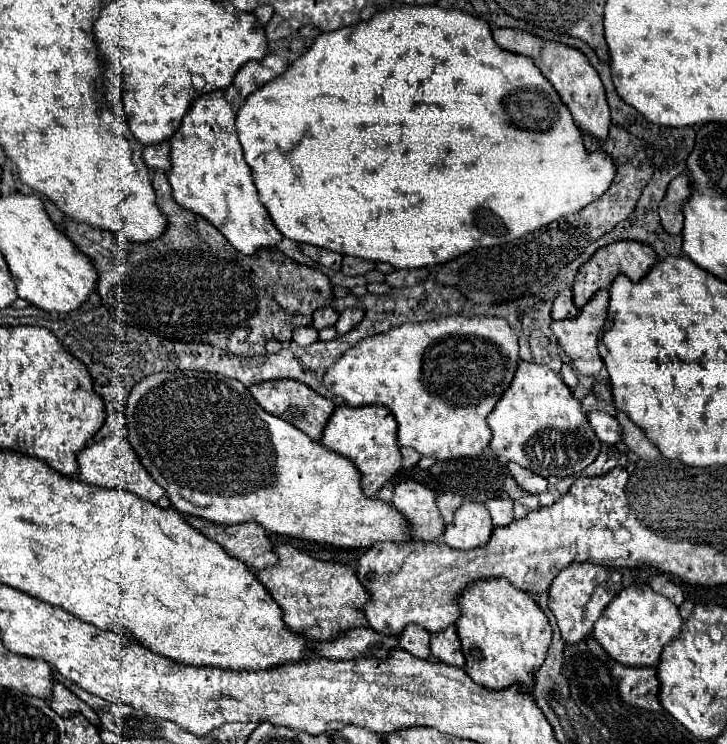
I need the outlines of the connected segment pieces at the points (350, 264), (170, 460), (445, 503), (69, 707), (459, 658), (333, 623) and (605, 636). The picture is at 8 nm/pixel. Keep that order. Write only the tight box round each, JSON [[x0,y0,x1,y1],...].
[[341,257,375,275],[125,371,413,549],[437,493,463,523],[47,681,99,727],[431,625,465,667],[255,545,369,641],[593,583,683,667]]

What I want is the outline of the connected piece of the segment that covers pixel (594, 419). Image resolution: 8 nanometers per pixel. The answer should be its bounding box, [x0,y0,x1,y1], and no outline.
[587,411,623,443]

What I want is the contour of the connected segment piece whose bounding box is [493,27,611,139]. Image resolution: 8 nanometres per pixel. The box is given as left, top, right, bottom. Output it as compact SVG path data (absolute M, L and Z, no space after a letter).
M511 27L493 29L493 39L499 47L513 51L513 53L527 55L537 63L537 67L543 71L543 75L551 81L551 85L557 89L557 93L569 107L569 111L581 131L591 133L599 139L607 137L611 117L609 117L609 105L605 101L605 89L599 79L599 73L595 71L595 67L589 63L589 59L579 49L557 43L557 41L545 41L537 35L531 35L529 31L511 29Z

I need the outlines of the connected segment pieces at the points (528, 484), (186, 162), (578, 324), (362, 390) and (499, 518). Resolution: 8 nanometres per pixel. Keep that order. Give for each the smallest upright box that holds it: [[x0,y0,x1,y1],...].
[[509,463,547,495],[169,55,289,255],[551,289,609,377],[325,315,519,461],[487,499,513,525]]

